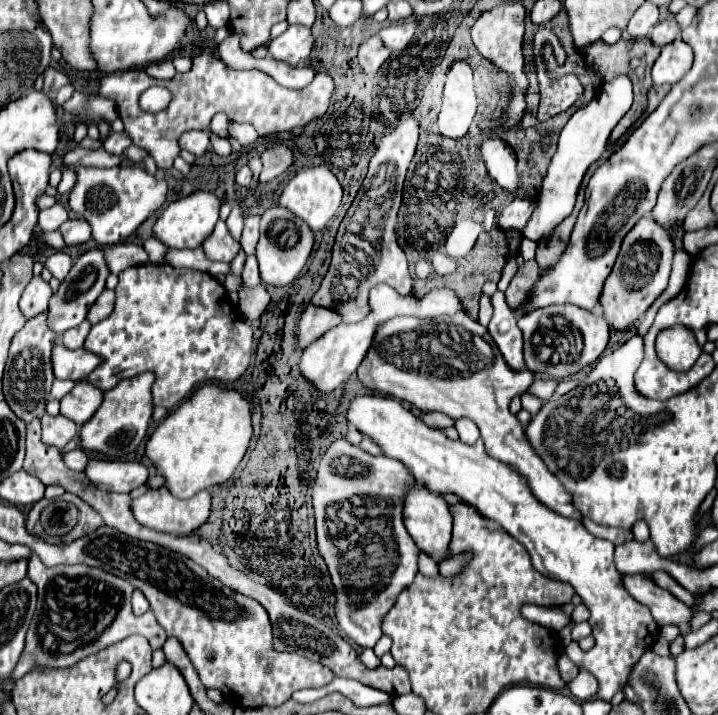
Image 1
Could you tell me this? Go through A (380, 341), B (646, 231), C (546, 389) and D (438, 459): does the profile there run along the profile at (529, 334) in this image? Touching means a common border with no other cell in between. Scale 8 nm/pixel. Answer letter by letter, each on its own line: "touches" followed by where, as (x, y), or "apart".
A: touches (531, 371)
B: touches (608, 324)
C: touches (549, 376)
D: apart

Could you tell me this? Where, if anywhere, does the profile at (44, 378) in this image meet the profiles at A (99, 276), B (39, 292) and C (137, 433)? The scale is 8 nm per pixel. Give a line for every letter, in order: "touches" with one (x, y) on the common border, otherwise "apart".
A: touches (48, 326)
B: touches (35, 315)
C: apart

